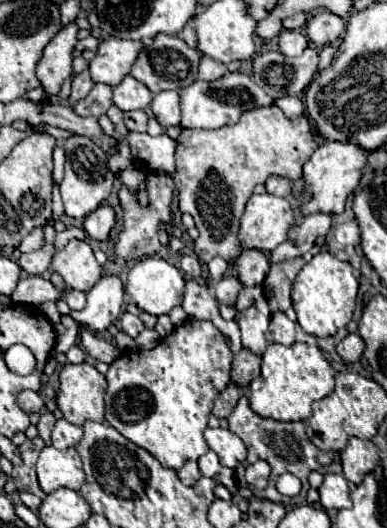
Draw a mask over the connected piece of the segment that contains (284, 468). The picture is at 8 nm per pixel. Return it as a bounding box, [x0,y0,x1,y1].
[227,396,333,506]

